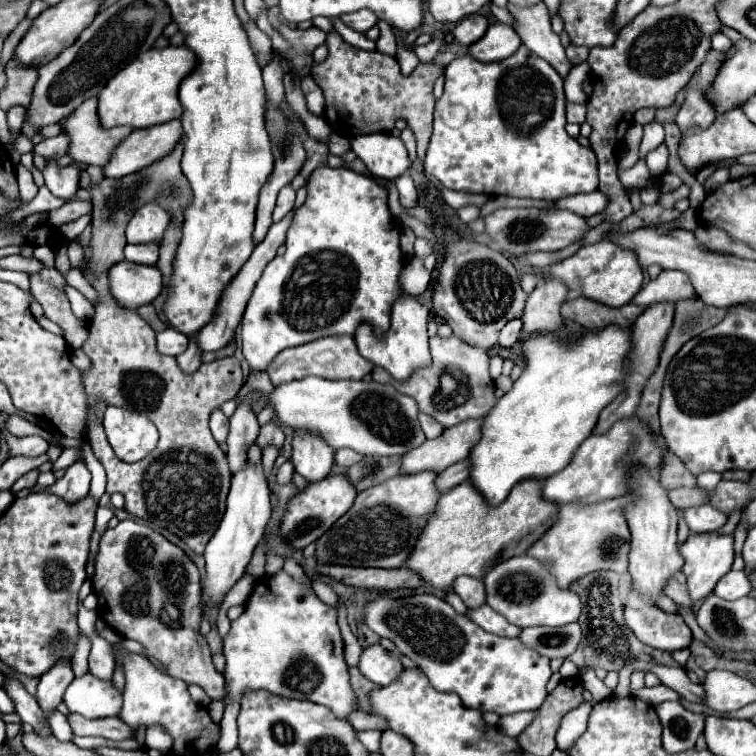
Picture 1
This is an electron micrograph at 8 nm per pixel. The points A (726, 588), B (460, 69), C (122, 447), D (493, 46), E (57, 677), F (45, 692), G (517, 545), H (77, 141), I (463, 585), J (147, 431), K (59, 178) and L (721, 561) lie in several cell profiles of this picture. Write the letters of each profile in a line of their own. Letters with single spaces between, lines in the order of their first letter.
A
B
C J
D
E F
G
H
I
K
L

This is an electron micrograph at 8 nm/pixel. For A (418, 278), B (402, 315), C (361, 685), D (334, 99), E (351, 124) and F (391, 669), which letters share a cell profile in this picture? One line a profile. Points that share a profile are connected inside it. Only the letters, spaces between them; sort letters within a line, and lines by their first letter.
A
B
C
D E
F

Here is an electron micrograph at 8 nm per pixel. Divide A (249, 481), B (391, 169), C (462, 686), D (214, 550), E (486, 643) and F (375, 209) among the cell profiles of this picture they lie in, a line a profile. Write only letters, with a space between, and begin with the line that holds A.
A D
B
C E
F

